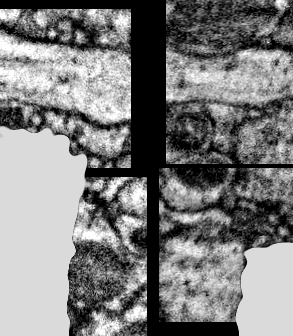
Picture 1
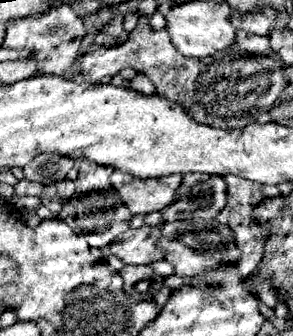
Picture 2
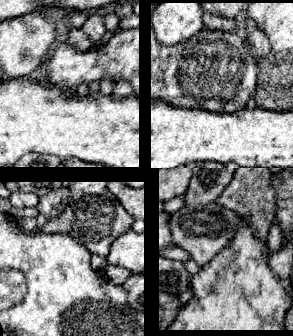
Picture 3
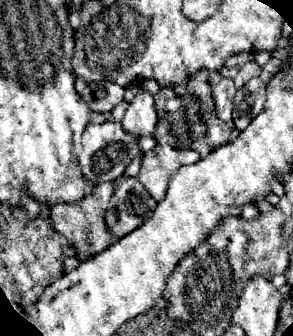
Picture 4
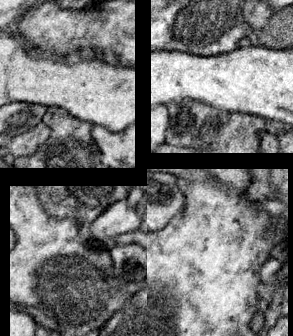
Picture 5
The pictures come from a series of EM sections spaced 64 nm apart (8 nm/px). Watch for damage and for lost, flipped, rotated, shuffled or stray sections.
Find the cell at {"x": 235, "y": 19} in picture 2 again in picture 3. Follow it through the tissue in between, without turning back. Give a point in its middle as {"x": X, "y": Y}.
{"x": 232, "y": 8}

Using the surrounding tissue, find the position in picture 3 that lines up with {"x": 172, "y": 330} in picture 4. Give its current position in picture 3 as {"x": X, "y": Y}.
{"x": 257, "y": 73}

